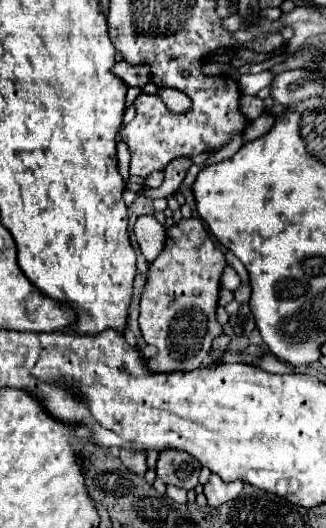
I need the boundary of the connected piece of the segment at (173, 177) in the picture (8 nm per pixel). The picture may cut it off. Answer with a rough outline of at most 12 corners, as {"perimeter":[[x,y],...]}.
{"perimeter":[[178,158],[164,170],[164,184],[144,194],[168,198],[178,192],[190,166],[190,158]]}

